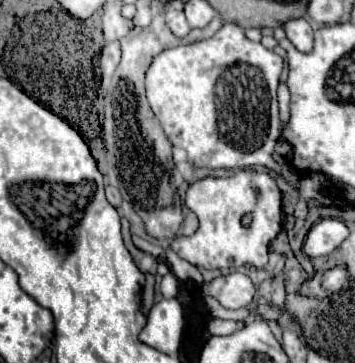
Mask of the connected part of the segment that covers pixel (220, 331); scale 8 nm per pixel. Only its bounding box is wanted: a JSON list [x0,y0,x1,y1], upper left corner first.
[208,319,240,335]

